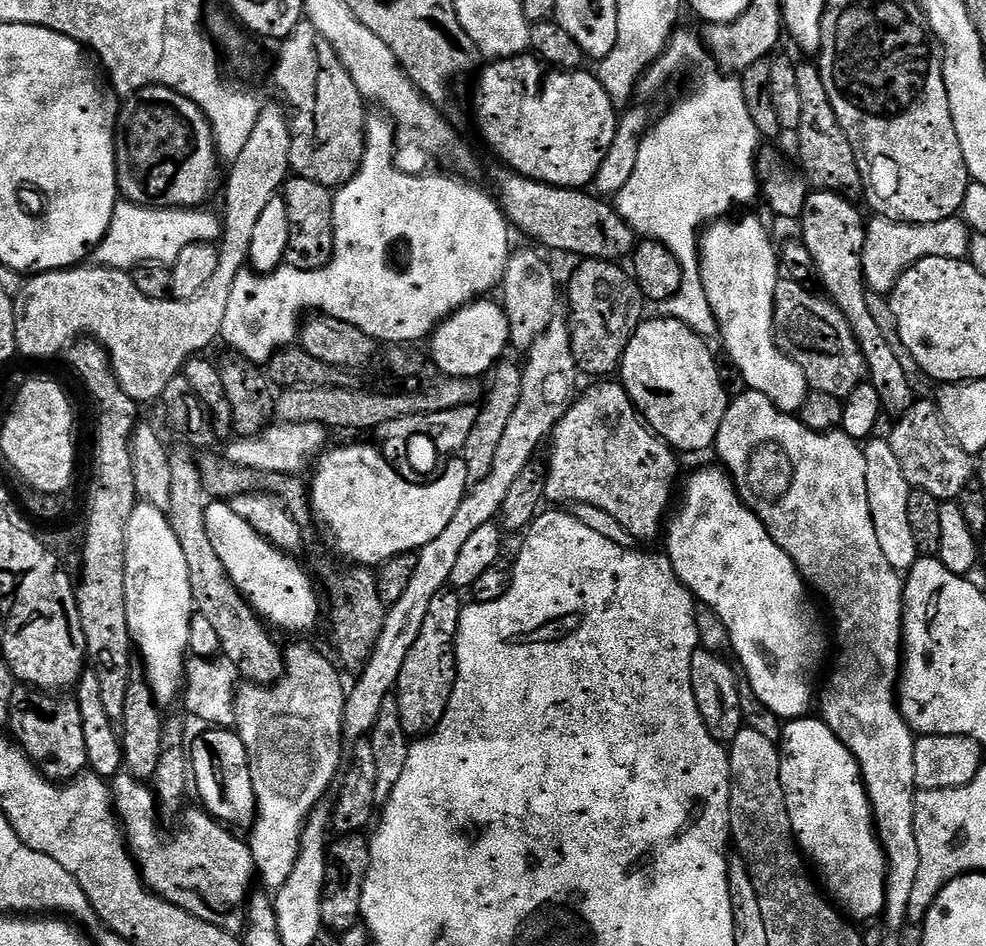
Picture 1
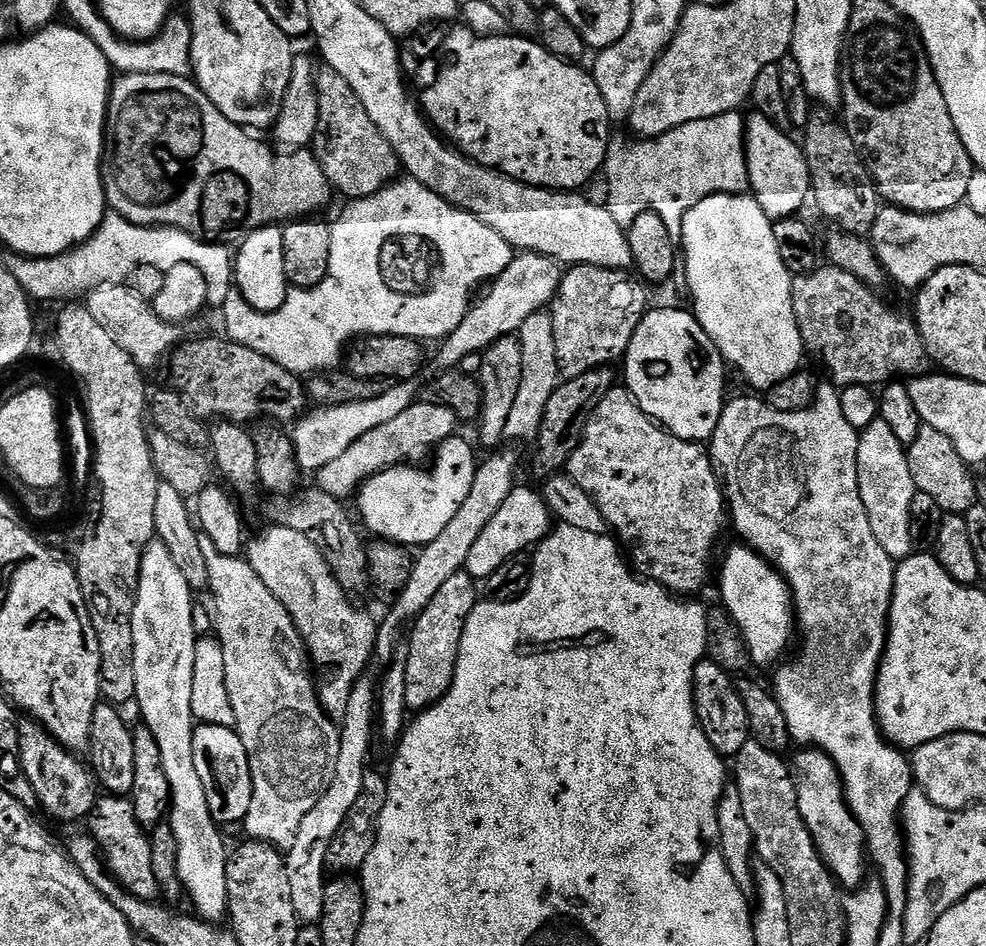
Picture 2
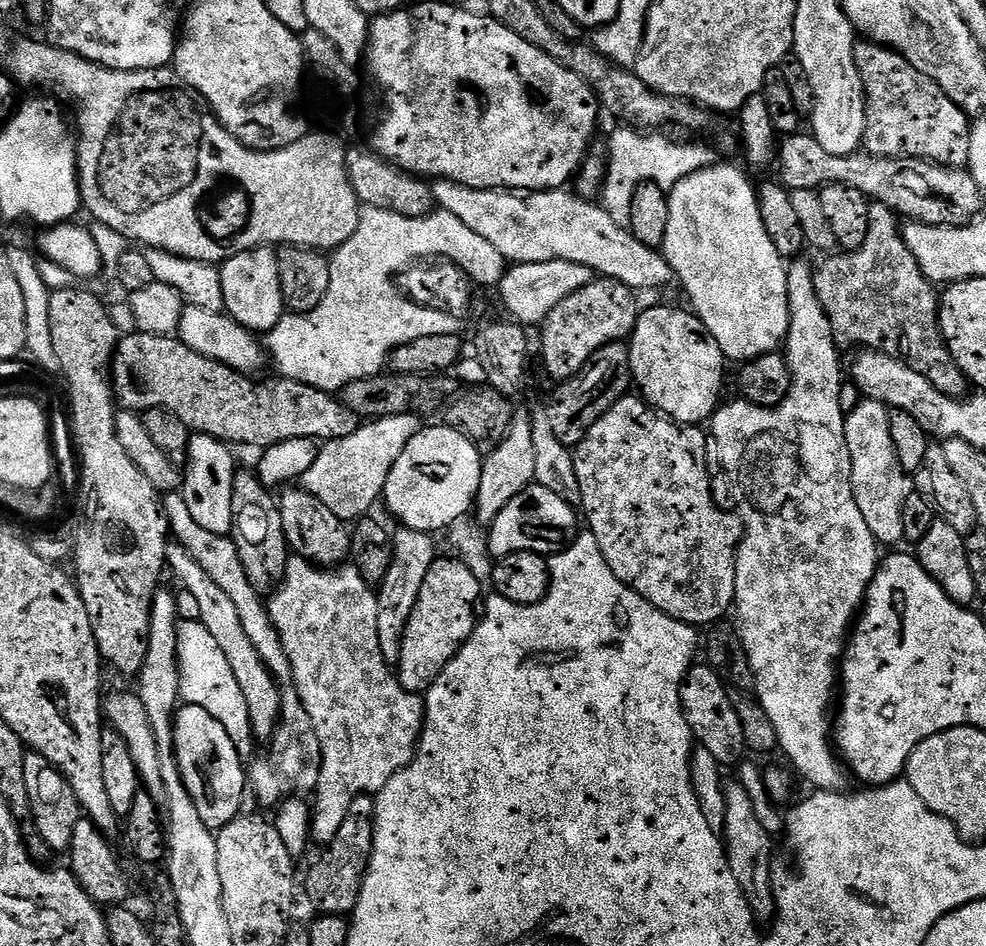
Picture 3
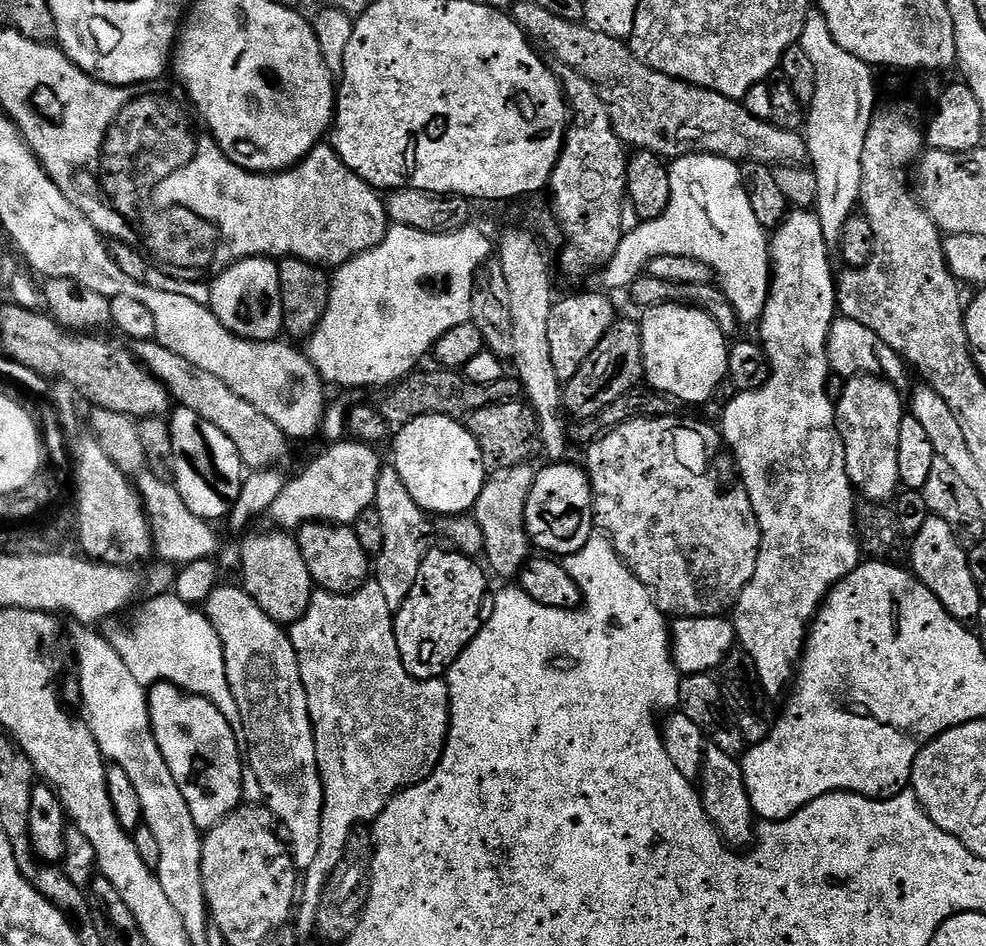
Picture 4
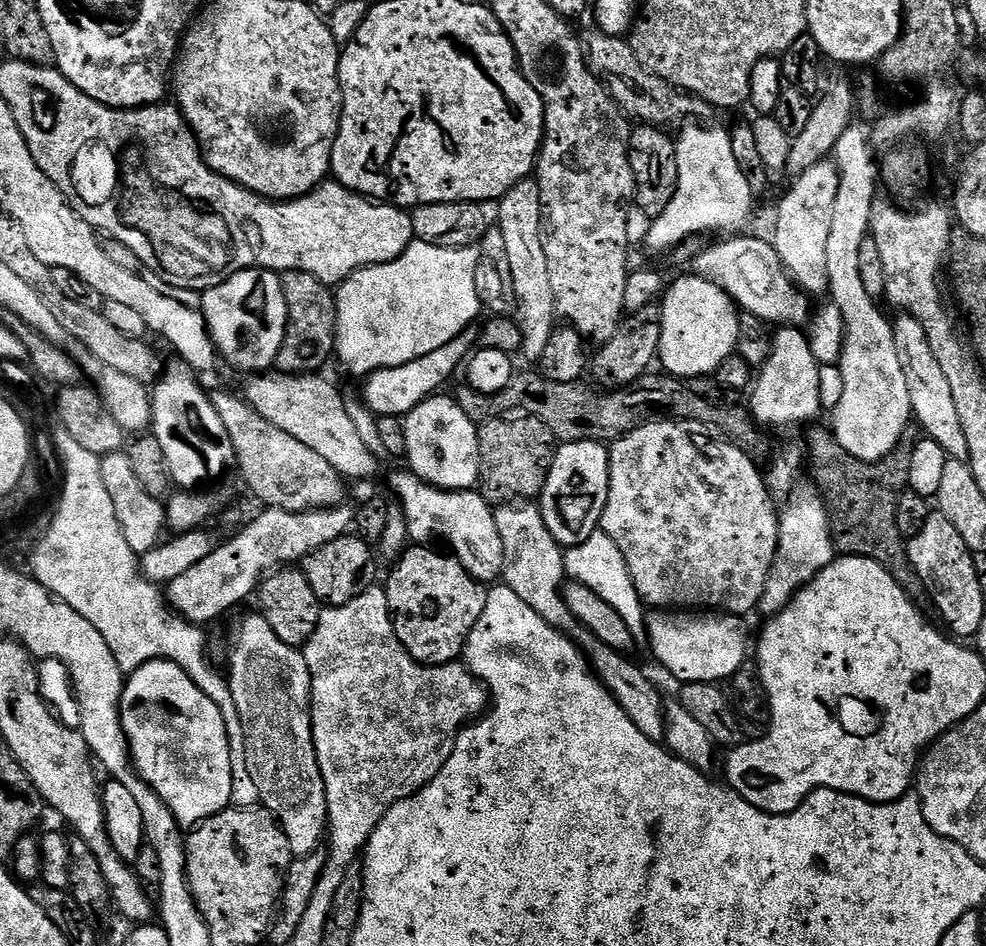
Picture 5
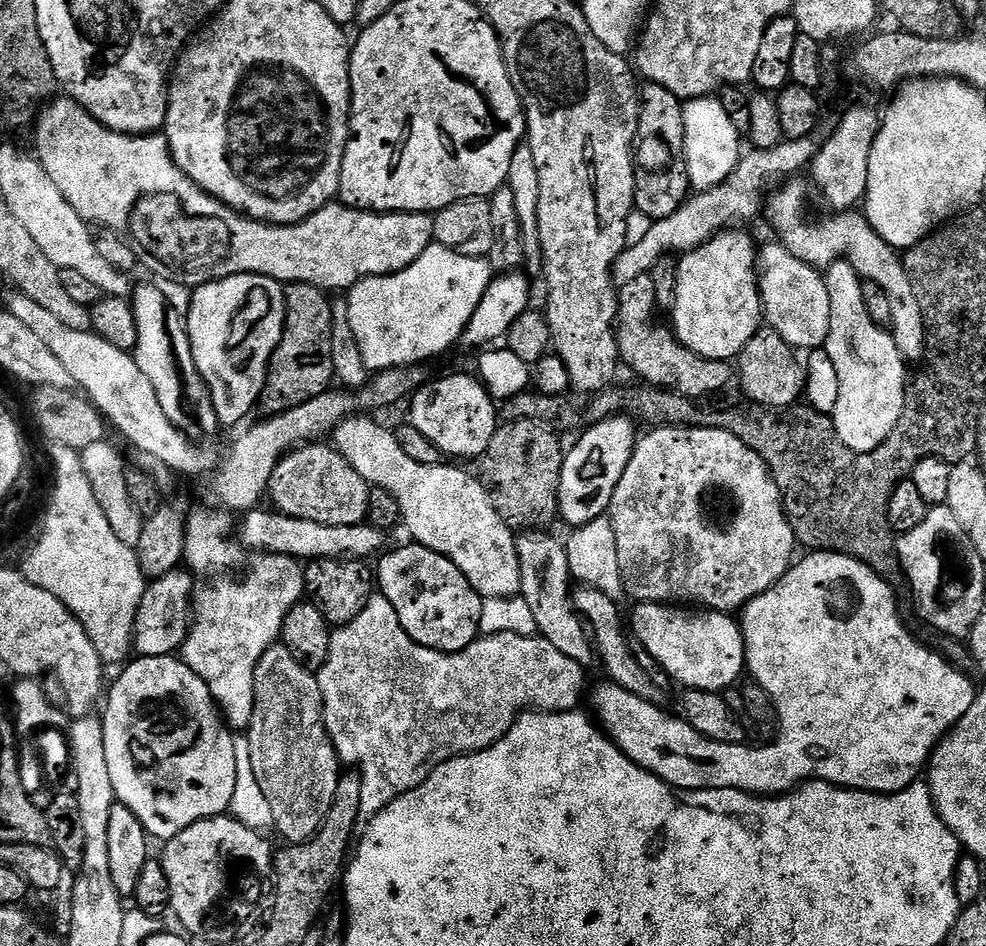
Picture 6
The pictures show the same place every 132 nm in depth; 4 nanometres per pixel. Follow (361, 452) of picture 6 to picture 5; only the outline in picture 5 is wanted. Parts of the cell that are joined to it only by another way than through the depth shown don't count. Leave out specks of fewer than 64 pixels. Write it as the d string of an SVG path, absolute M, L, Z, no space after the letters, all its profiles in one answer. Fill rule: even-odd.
M256 374L251 377L246 399L253 410L266 418L278 430L286 430L310 450L315 450L338 470L345 481L364 480L376 472L378 458L366 450L366 442L358 434L350 414L346 414L344 392L336 389L320 374ZM403 471L393 478L392 488L400 495L398 508L404 513L409 537L416 542L432 542L435 536L441 536L452 547L449 548L451 555L475 580L499 581L504 575L504 555L493 505L479 491L447 492L445 488L435 488L425 480L420 480L411 471Z

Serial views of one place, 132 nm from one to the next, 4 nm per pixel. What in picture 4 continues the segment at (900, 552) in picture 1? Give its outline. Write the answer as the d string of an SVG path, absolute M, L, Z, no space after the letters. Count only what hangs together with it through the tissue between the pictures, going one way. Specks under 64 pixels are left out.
M883 375L856 376L843 385L844 393L838 396L836 428L846 450L846 466L852 487L865 501L888 502L901 487L898 474L898 429L906 414L906 400L900 397L901 389Z

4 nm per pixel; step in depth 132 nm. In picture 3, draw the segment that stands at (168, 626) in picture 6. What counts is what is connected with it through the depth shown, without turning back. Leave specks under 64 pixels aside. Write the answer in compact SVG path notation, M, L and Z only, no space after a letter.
M411 414L387 416L381 420L361 423L350 438L329 440L319 449L314 464L302 477L302 488L321 499L342 521L355 522L368 512L384 494L386 478L398 462L398 454L406 450L410 438L422 427L421 417Z

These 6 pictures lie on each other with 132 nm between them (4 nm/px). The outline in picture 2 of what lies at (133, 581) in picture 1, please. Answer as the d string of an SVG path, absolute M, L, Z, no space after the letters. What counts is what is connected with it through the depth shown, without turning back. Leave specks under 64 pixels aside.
M156 538L145 547L140 557L140 571L134 580L132 602L132 681L134 682L134 704L140 707L140 716L148 727L150 740L157 744L160 752L161 770L167 784L167 795L172 800L172 813L166 820L172 823L172 840L176 843L176 876L192 899L195 915L205 922L220 922L228 911L228 877L226 855L220 849L220 832L208 810L206 794L194 770L192 757L192 733L194 719L191 714L192 685L196 683L196 645L198 635L193 626L192 592L183 572L177 567L163 542Z

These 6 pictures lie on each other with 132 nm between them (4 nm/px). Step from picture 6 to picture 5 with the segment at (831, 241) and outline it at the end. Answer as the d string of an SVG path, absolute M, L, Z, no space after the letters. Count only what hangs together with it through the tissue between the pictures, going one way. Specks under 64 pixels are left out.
M907 314L897 317L892 325L894 346L898 350L898 363L902 365L902 374L906 374L906 390L910 390L910 406L915 423L918 422L924 427L923 435L938 442L938 446L946 450L949 458L967 460L966 434L962 434L962 422L958 419L958 410L954 406L954 390L950 390L950 382L946 374L942 374L938 358L934 358L934 350L930 350L926 330L922 330L922 322L918 322L918 318Z

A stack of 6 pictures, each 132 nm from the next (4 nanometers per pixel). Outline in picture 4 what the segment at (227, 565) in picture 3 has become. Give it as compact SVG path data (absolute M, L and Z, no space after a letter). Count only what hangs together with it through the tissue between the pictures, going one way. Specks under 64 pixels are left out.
M147 470L135 477L134 485L144 504L144 513L148 515L148 524L152 527L152 547L161 561L173 566L183 566L198 559L211 560L220 548L220 540L209 521L198 518L182 502L182 494L173 482L162 482L153 472Z

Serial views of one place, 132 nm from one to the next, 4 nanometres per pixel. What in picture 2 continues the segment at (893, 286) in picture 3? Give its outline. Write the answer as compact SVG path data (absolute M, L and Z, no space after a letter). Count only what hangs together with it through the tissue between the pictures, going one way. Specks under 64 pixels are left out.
M820 266L814 272L795 277L792 281L792 313L800 327L803 347L807 351L809 348L820 359L821 366L828 371L829 378L833 380L829 381L837 389L850 386L867 388L877 386L876 384L884 386L901 378L915 377L925 371L926 353L919 331L909 321L908 325L890 305L883 304L876 294L862 290L860 281L852 279L840 268Z

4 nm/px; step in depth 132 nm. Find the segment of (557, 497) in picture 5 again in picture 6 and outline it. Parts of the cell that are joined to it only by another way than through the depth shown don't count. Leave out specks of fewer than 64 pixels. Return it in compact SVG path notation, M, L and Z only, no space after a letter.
M621 414L599 424L593 424L580 436L573 448L567 449L562 474L560 475L560 514L559 519L575 530L594 522L607 513L614 498L614 490L626 470L636 449L637 425L627 415Z

